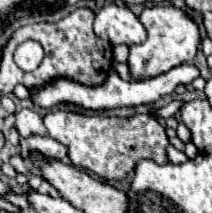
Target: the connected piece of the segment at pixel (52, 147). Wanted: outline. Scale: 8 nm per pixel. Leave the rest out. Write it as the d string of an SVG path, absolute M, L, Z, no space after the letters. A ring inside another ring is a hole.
M29 136L29 138L21 138L21 156L27 158L27 154L31 150L37 150L37 152L41 152L47 158L67 160L67 146L59 144L51 136Z

